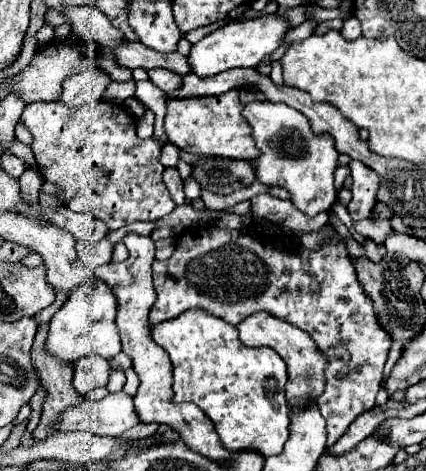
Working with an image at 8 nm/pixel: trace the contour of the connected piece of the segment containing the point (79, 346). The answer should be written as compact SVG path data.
M94 277L88 283L78 285L74 291L70 291L70 297L66 305L50 319L50 331L48 331L48 353L74 363L86 355L102 355L106 359L112 359L122 351L120 347L120 335L116 327L116 295L108 283Z

